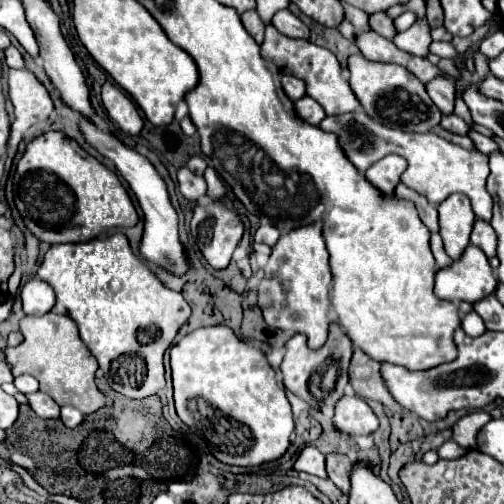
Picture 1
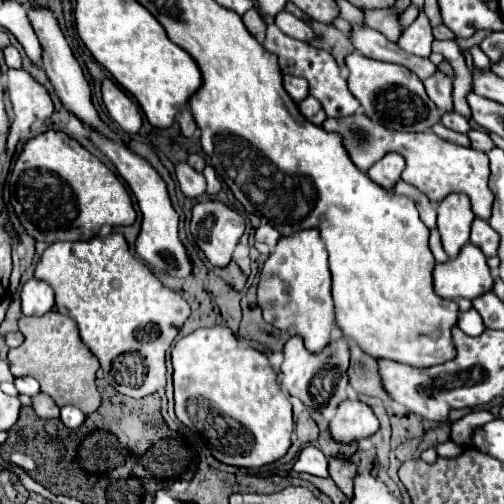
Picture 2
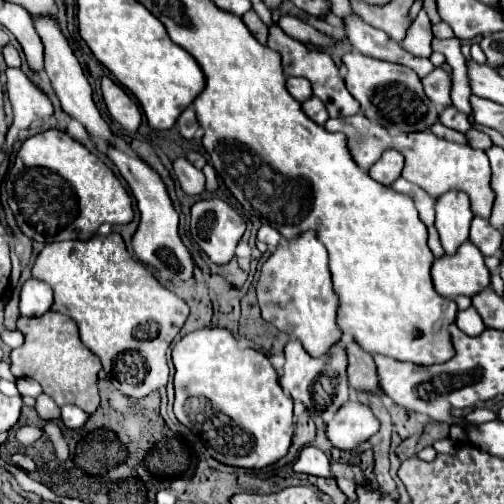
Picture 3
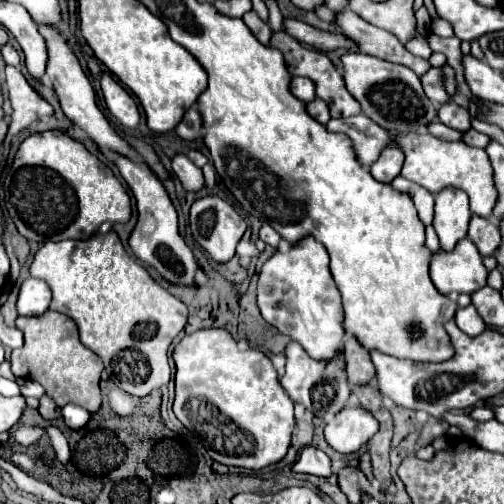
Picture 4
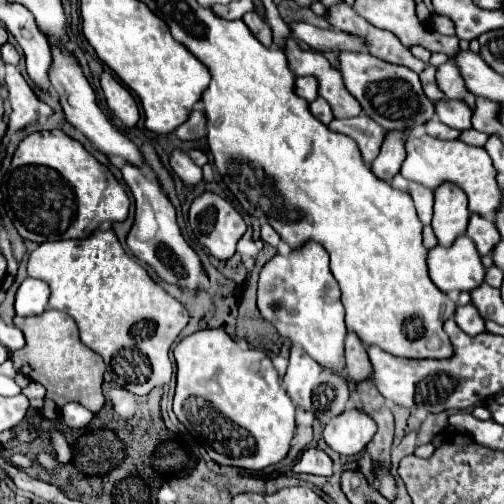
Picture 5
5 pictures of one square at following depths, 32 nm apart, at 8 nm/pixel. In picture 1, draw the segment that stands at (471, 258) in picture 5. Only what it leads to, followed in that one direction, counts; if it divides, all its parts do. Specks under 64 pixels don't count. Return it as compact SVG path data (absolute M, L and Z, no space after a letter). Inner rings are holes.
M468 244L458 260L436 270L434 294L450 302L476 302L496 290L496 278L480 248Z

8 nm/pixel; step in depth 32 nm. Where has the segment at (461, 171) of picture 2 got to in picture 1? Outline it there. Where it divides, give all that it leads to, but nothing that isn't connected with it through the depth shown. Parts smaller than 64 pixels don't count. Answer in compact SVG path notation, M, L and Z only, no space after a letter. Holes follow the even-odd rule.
M356 110L344 116L326 116L320 124L322 130L326 132L336 132L340 146L348 160L360 170L366 172L374 162L388 154L398 154L406 158L408 168L402 174L402 182L412 186L416 192L428 198L430 204L440 204L446 200L450 194L460 192L466 194L472 202L472 210L478 218L490 220L492 218L492 196L486 190L486 178L490 174L488 170L488 156L478 152L478 150L466 150L460 148L434 132L413 133L403 130L390 130L384 128L382 124L370 120L370 116L364 110Z

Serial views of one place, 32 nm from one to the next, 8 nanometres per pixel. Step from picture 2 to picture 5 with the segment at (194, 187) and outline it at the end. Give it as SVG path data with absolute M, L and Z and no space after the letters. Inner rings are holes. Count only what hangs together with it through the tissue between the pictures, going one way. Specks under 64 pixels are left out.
M172 150L172 154L170 154L170 166L184 180L184 184L196 186L198 182L202 182L202 170L190 160L190 156L186 152Z

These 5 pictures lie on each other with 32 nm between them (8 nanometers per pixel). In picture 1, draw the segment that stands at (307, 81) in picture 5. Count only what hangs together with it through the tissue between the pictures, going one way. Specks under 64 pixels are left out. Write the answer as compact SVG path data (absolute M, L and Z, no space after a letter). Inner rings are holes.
M284 74L284 76L282 76L282 88L284 88L284 92L288 94L288 98L294 100L294 102L306 96L306 84L304 84L304 80L300 80L300 78L296 78L296 76Z

